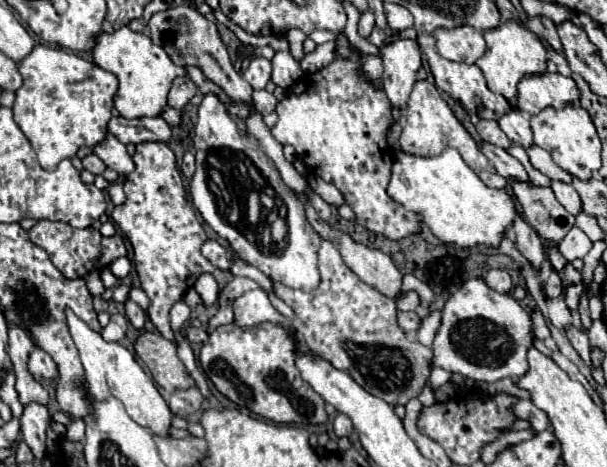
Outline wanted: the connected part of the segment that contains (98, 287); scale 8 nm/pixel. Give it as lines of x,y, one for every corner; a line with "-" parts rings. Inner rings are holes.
91,271
91,273
87,275
87,287
89,287
91,295
103,295
105,285
101,283
101,279
99,279
99,273
97,273
97,271

